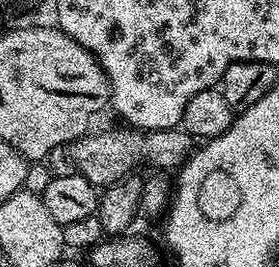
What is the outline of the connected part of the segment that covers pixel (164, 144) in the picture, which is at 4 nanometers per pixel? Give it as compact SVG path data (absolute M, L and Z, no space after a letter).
M122 126L119 132L91 131L74 141L74 164L78 175L88 178L99 189L109 188L111 184L120 182L125 176L131 175L135 169L147 164L150 170L176 170L190 157L196 147L193 136L182 131L181 127L169 128L166 132L144 132L129 126Z

